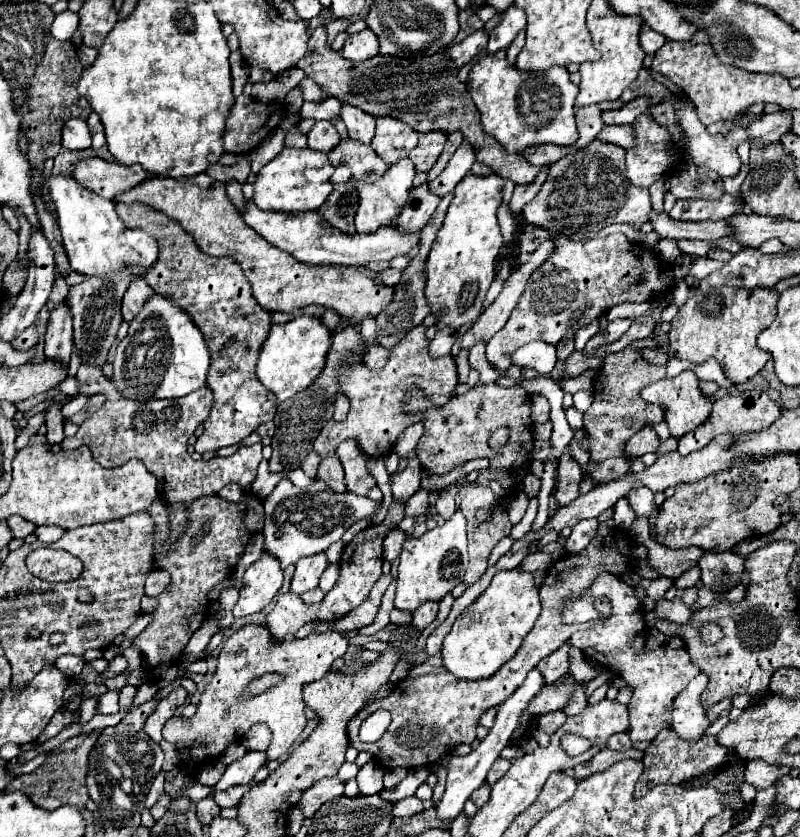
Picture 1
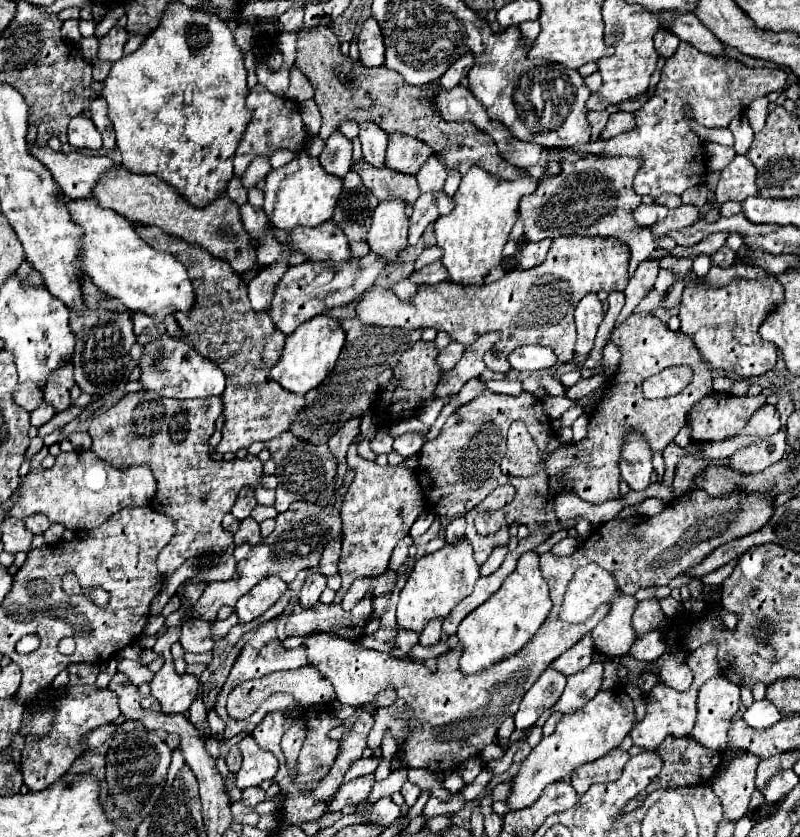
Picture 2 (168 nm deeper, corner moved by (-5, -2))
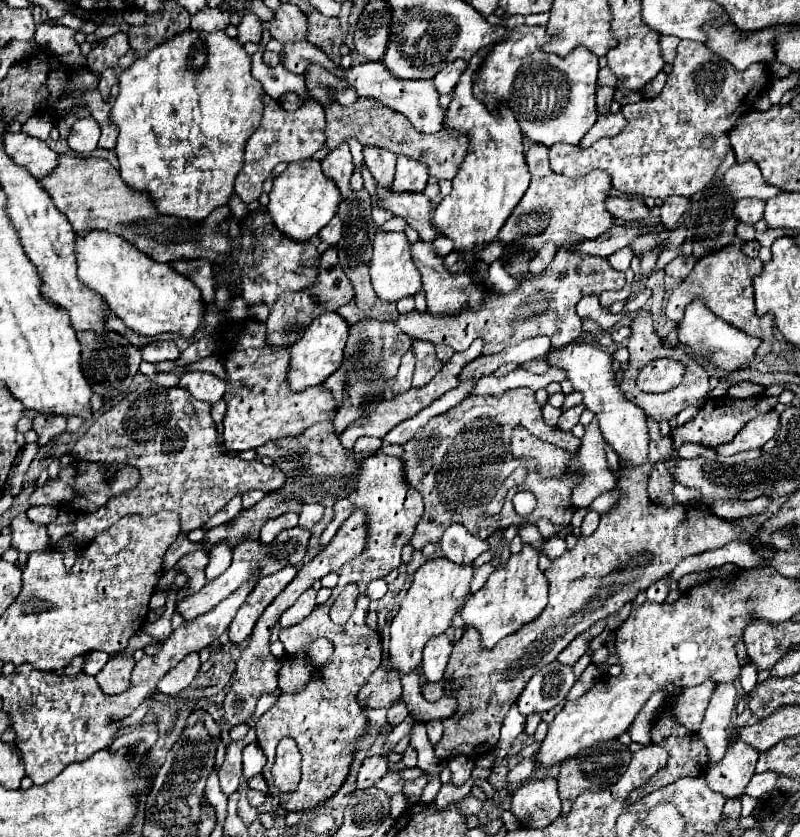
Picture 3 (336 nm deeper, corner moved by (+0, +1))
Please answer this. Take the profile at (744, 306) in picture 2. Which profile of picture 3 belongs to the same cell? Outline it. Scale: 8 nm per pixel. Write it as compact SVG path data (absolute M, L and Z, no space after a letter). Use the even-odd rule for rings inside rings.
M734 239L732 243L728 243L724 249L702 257L694 269L690 271L690 275L678 283L668 299L666 305L666 317L672 321L680 321L684 317L684 307L696 299L702 297L708 305L708 309L718 315L720 319L724 319L726 323L754 335L762 339L762 345L758 349L758 359L762 359L764 355L770 353L772 349L772 325L774 325L774 317L772 315L764 315L758 317L756 315L756 307L754 307L754 287L752 287L752 277L758 275L762 271L762 261L760 259L752 259L748 255L742 253L740 249L740 241Z

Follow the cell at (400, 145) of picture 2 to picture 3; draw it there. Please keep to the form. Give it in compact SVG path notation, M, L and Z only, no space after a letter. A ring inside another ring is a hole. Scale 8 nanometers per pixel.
M398 157L396 177L392 183L392 191L396 193L420 193L426 189L428 169L424 163L414 161L410 157Z

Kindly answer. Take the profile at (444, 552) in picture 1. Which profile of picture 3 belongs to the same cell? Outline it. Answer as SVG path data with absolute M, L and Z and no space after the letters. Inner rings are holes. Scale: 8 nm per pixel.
M448 559L426 561L416 571L414 581L402 601L402 607L390 623L388 659L390 659L390 667L396 673L406 675L406 673L418 669L422 663L424 645L432 637L442 635L452 625L452 617L456 615L458 609L462 609L462 605L466 603L466 599L470 595L472 573L474 573L474 565L456 565Z

